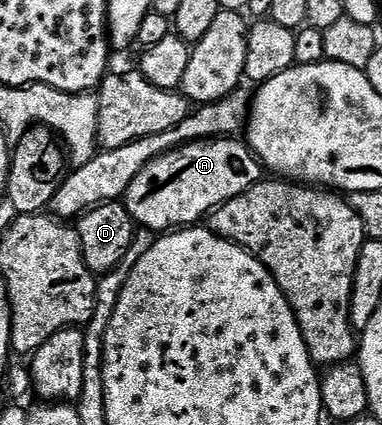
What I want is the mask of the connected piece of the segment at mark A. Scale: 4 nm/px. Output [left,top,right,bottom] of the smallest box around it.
[124,137,264,235]

